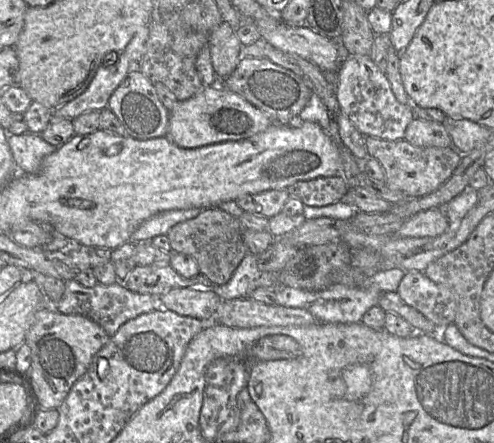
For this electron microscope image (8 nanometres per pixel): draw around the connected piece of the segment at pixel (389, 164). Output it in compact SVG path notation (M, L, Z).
M365 136L365 145L368 157L375 158L381 164L385 174L385 183L388 187L402 191L410 198L421 198L436 191L450 179L462 160L462 154L454 147L418 147L410 144L405 139L390 141Z

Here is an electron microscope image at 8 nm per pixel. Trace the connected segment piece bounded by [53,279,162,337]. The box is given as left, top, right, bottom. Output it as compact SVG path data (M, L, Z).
M72 279L65 281L65 287L62 299L53 305L53 308L63 314L78 314L91 319L99 324L109 337L127 321L162 308L159 297L133 292L120 281L107 286L98 282L94 287L84 287L77 279Z

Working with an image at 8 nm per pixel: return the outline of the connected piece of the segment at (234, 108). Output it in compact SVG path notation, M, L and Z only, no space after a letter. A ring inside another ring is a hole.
M204 86L187 100L176 102L170 111L168 138L182 148L198 148L224 141L249 138L277 123L238 94L220 86Z

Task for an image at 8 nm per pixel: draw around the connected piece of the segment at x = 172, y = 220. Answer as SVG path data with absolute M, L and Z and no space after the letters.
M191 208L186 210L168 210L158 213L145 220L131 235L131 241L137 243L142 240L151 240L159 235L167 235L176 224L197 217L202 210Z

